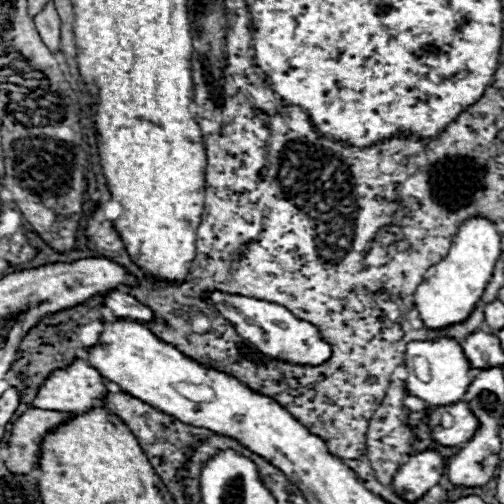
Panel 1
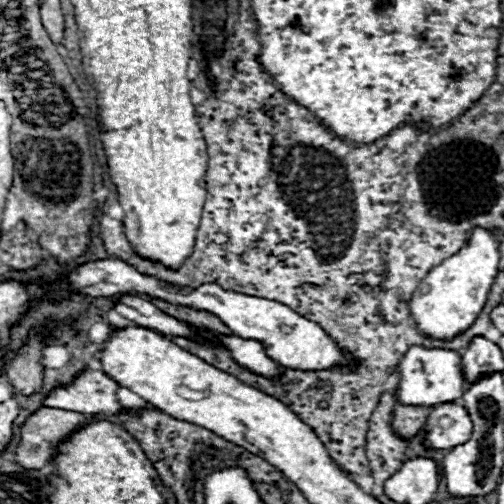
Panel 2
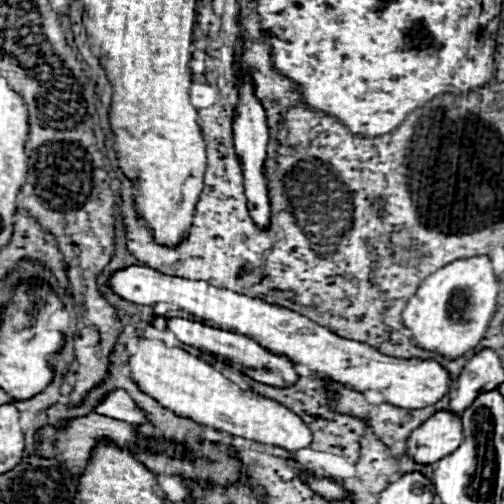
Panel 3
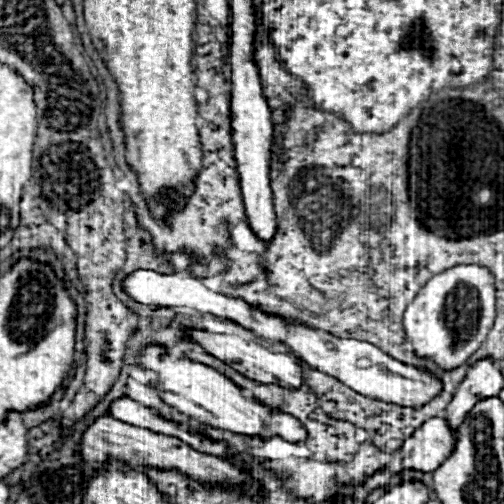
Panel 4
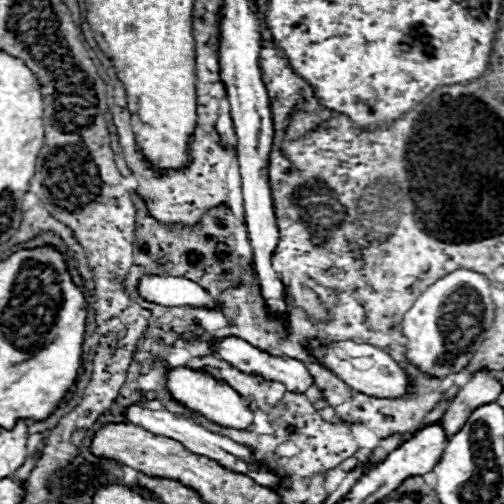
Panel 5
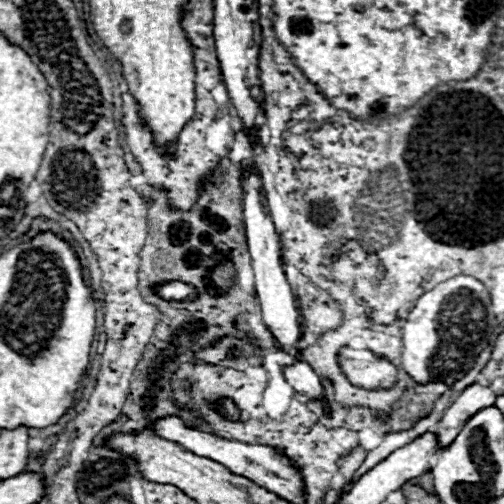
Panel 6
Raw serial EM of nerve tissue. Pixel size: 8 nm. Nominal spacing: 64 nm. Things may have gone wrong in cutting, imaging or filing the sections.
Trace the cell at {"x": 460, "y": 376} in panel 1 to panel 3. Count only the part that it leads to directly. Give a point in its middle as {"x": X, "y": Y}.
{"x": 404, "y": 383}

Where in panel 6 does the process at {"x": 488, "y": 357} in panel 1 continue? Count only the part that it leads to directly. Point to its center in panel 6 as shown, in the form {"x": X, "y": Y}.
{"x": 474, "y": 398}

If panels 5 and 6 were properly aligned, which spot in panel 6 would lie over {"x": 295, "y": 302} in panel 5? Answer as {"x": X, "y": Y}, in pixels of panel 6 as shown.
{"x": 295, "y": 302}

